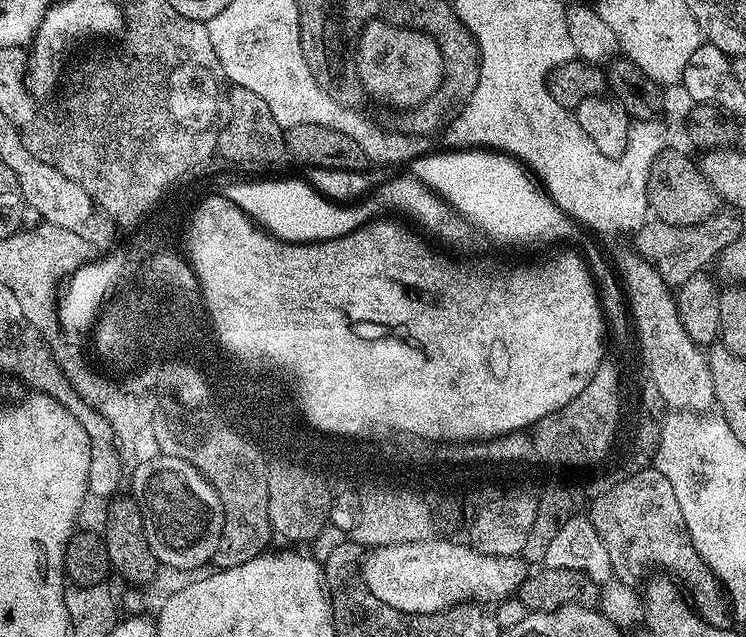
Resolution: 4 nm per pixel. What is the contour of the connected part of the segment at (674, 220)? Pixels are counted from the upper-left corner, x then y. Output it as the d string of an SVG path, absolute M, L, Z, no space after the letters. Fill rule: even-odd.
M669 151L654 162L648 179L648 207L651 215L670 226L694 226L706 222L721 211L722 201L718 193L706 182L699 163L688 156Z

